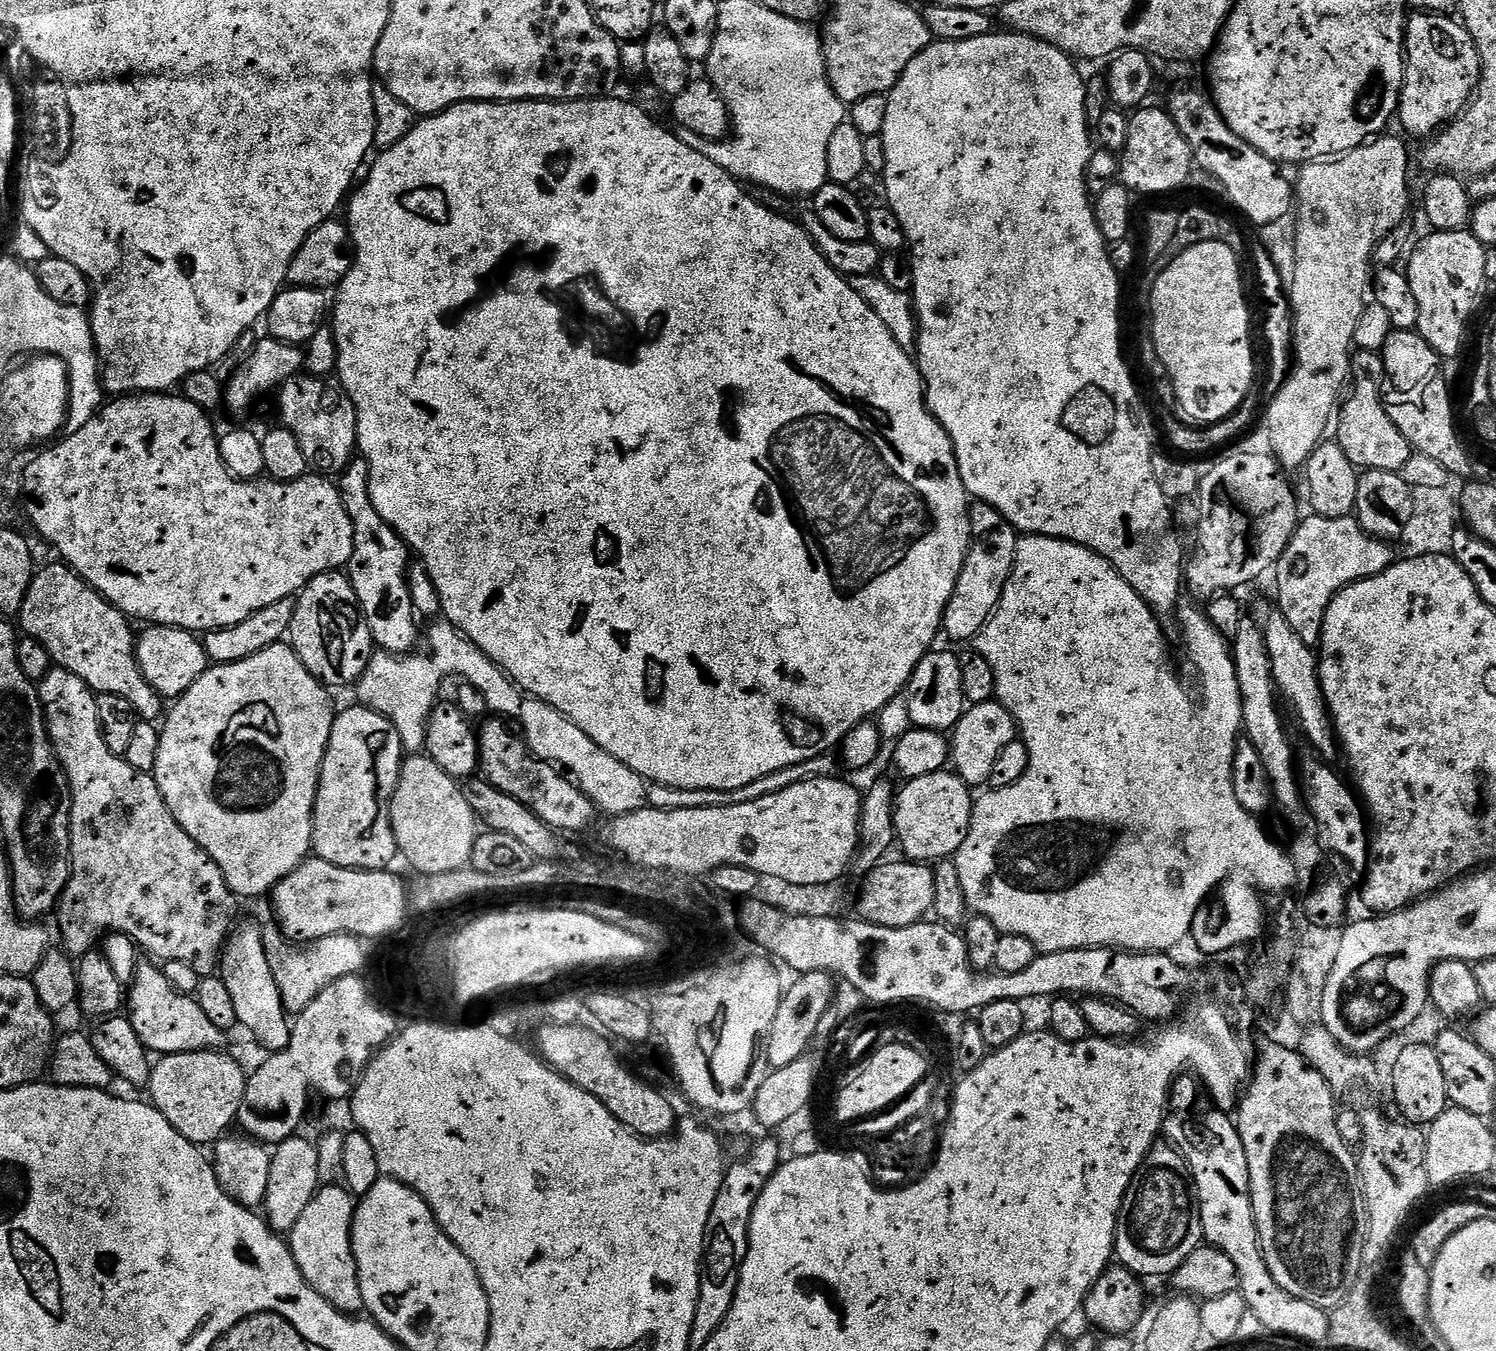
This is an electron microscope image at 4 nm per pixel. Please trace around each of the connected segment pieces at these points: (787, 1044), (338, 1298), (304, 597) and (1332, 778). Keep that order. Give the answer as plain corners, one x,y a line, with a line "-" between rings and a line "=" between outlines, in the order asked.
805,972
795,977
792,985
787,985
786,991
780,997
778,1014
774,1014
772,1029
768,1035
768,1068
775,1070
782,1066
790,1066
794,1061
801,1059
804,1052
813,1043
815,1030
822,1014
834,1002
832,996
833,977
826,972
=
324,1186
316,1197
302,1210
298,1222
294,1222
290,1233
292,1257
302,1270
302,1278
330,1306
340,1312
360,1314
364,1312
362,1290
358,1286
358,1270
352,1249
352,1216
356,1212
357,1201
344,1186
=
343,571
323,572
302,589
295,597
296,609
290,629
290,647
296,651
302,666
314,674
320,683
329,689
344,688
347,684
355,685
368,669
374,655
374,645
370,626
366,622
363,610
360,609
358,598
354,594
354,586
=
1308,754
1308,757
1302,758
1297,767
1300,794
1314,820
1314,833
1323,853
1342,858
1356,873
1363,875
1368,869
1370,859
1366,816
1355,793
1331,768
1329,763
1315,755

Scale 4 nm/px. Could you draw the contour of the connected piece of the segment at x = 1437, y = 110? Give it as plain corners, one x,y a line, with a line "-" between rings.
1416,12
1405,23
1404,84
1397,115
1398,124
1400,120
1412,136
1428,138
1439,133
1466,109
1479,87
1480,52
1467,28
1452,19

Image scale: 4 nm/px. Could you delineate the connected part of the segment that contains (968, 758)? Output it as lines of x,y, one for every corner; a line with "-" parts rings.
993,698
965,707
962,718
950,732
950,764
957,776
968,785
969,789
983,789
988,784
994,761
998,754
1018,739
1016,719

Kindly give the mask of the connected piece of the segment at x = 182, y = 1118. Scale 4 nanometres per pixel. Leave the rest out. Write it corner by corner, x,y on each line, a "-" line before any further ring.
213,1050
211,1052
174,1052
159,1057
155,1061
152,1070
151,1103
168,1119
170,1126
178,1130
188,1141
197,1146
215,1145
221,1137
229,1131
228,1128
237,1123
242,1098
244,1097
244,1086
246,1083
246,1072
240,1069
240,1064
232,1056
227,1056
227,1051

